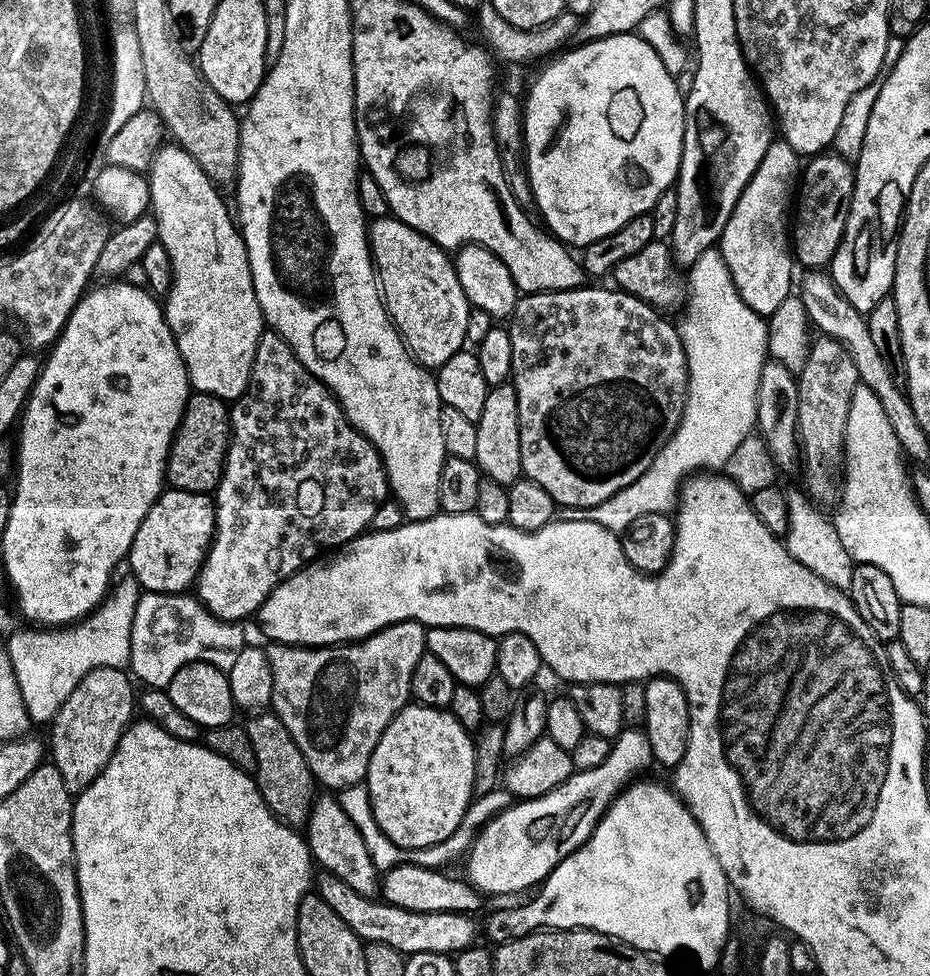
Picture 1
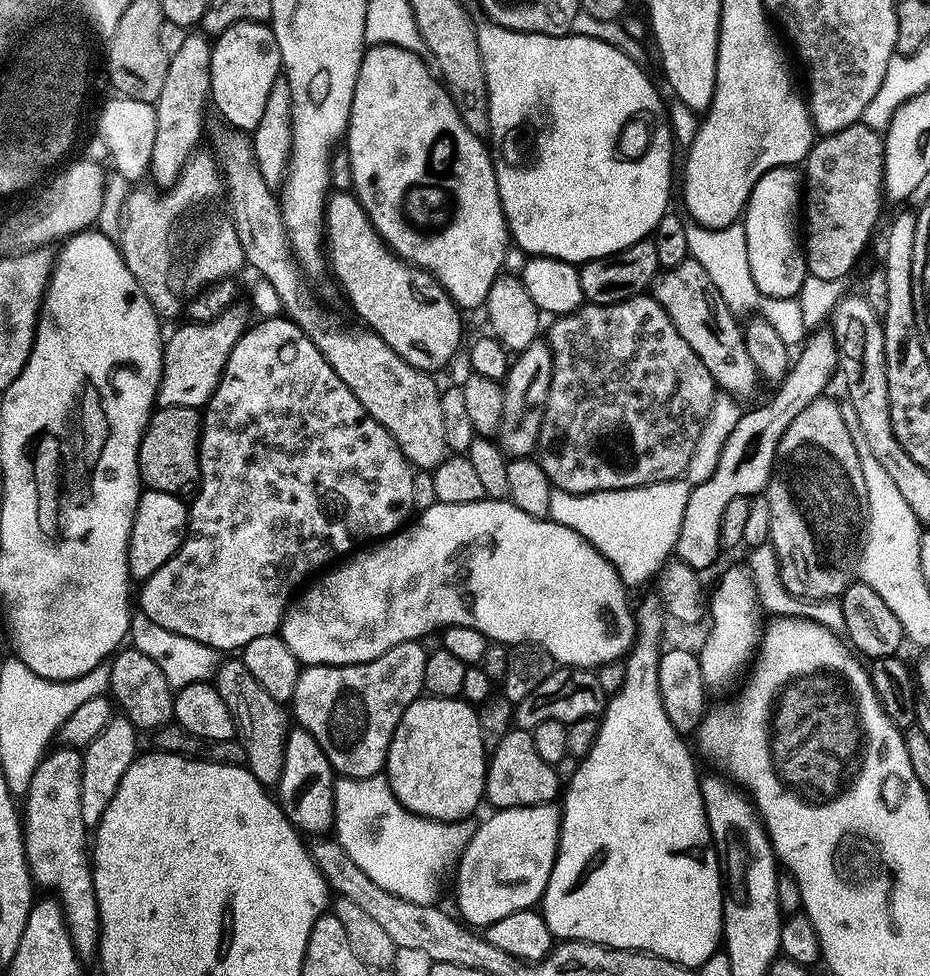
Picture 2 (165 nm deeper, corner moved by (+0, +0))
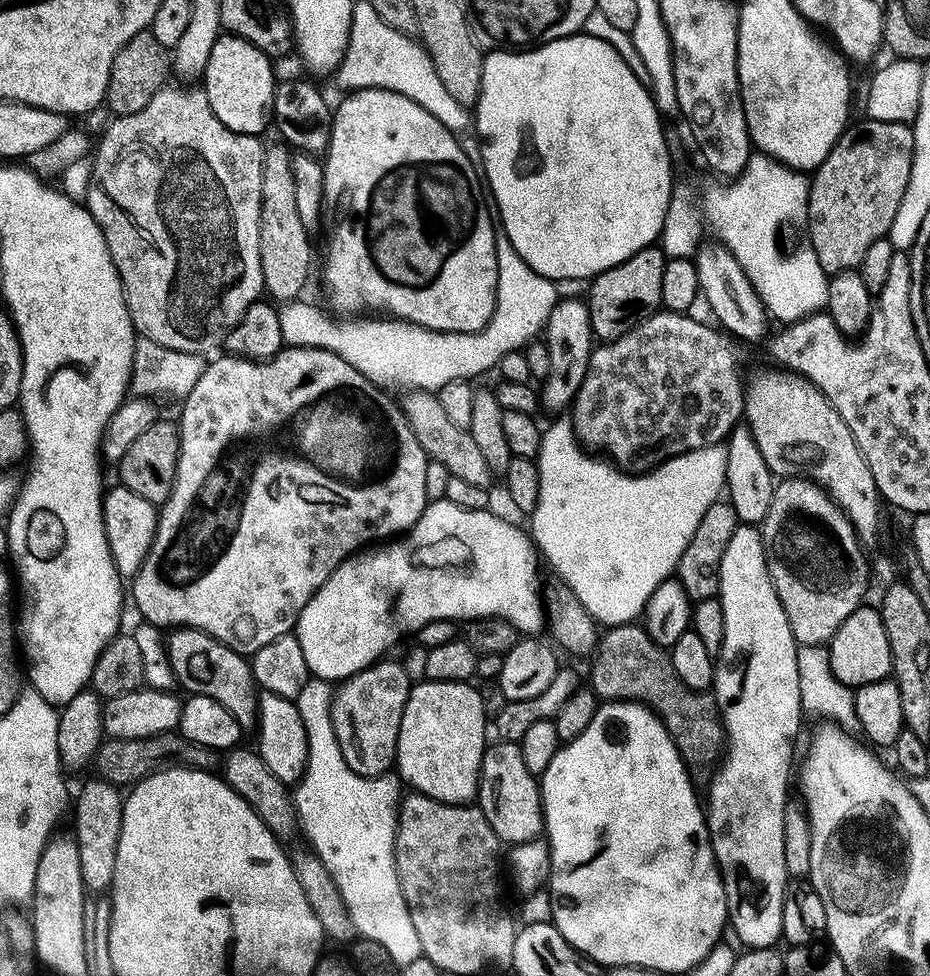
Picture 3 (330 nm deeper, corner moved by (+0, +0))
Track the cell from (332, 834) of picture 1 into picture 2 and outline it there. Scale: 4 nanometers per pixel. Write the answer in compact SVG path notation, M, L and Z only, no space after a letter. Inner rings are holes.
M289 727L282 758L282 778L274 785L274 796L288 821L301 833L328 834L333 831L336 823L334 790L337 779L337 773L332 771L322 746L314 742L314 736L305 728Z

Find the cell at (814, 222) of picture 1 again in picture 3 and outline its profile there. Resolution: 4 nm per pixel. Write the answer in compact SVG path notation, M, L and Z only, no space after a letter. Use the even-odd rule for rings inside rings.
M862 120L861 124L853 123L845 128L830 154L826 154L826 158L810 176L807 243L814 250L822 270L829 274L859 269L862 258L866 258L866 250L870 250L874 242L887 237L890 222L894 222L894 214L898 214L902 194L906 194L906 186L910 182L910 166L914 154L912 128L898 121Z

